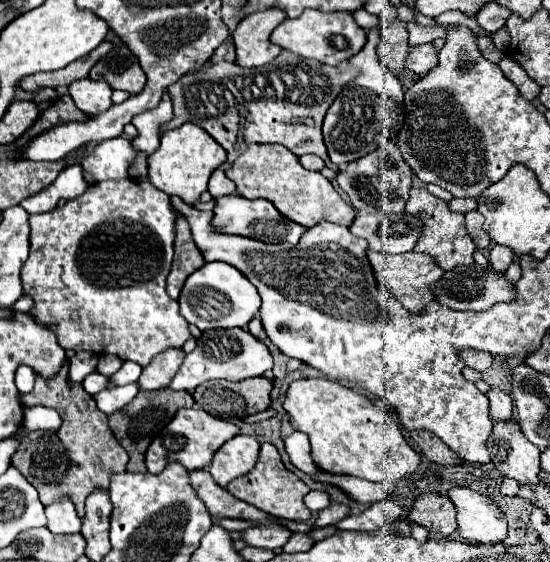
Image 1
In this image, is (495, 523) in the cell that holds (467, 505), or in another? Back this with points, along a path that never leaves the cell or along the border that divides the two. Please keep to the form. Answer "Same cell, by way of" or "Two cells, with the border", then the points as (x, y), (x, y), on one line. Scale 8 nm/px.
Same cell, by way of (481, 517)

